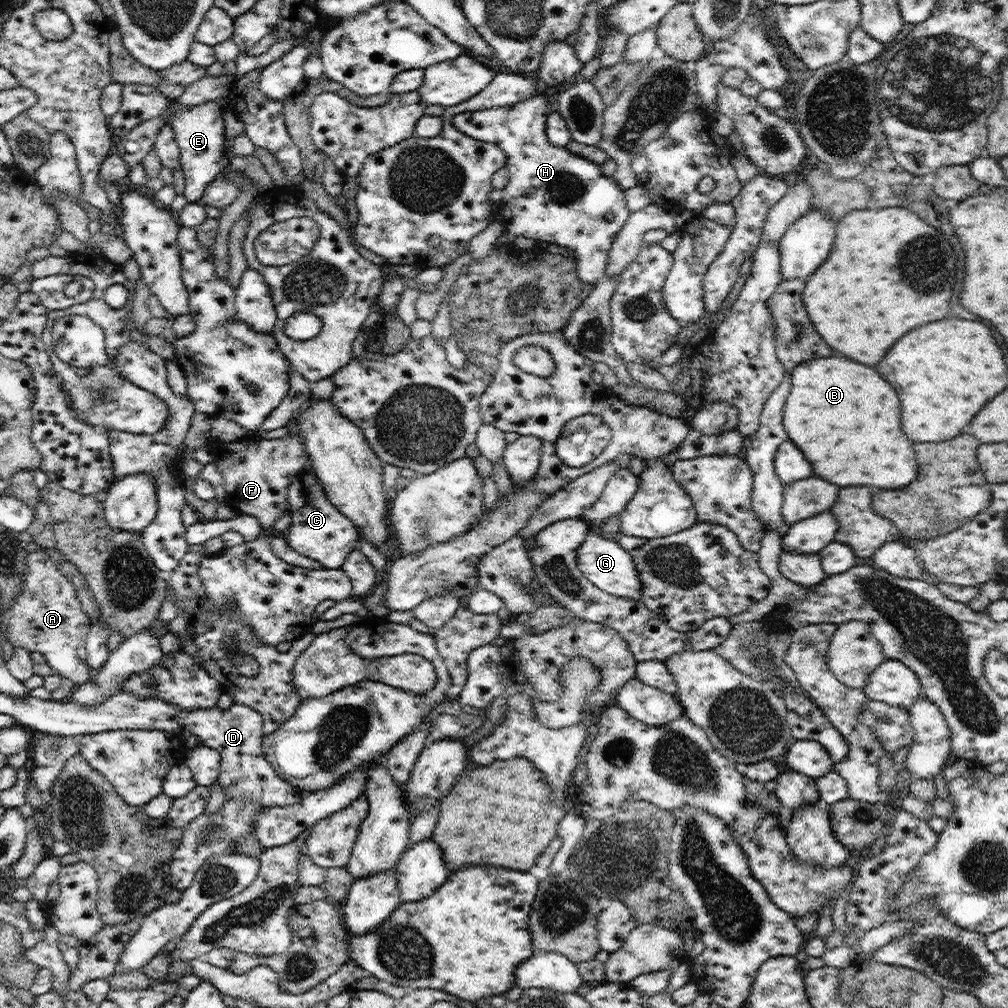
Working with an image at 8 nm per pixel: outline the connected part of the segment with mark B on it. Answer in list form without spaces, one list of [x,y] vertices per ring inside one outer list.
[[[816,358],[794,368],[792,390],[784,406],[784,426],[794,444],[804,452],[812,472],[832,484],[868,484],[880,488],[902,488],[916,480],[918,464],[914,442],[900,428],[900,398],[896,390],[872,368],[850,358]]]

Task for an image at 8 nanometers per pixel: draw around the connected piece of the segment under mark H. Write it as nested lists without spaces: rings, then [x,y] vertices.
[[[545,91],[512,106],[458,113],[453,122],[460,132],[498,146],[506,153],[509,181],[497,205],[505,230],[517,237],[555,243],[573,250],[578,254],[575,259],[578,277],[596,284],[606,274],[608,251],[631,212],[626,206],[626,194],[614,176],[604,175],[600,165],[572,155],[566,146],[550,144],[545,128],[548,115],[554,109],[555,104]]]

